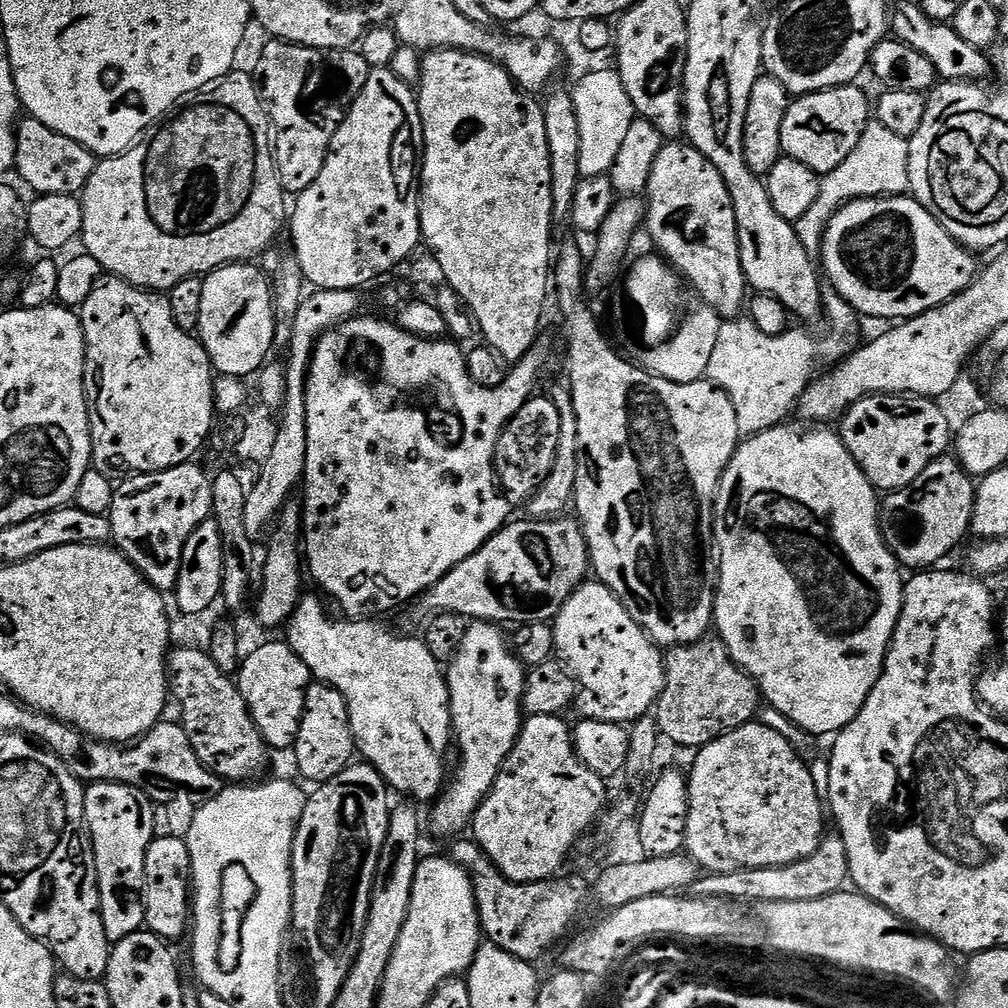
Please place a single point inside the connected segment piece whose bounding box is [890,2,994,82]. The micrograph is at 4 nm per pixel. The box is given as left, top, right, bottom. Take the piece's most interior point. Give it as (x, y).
(954, 59)

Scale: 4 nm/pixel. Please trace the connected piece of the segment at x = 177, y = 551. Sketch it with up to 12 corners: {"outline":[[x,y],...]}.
{"outline":[[196,462],[121,479],[111,543],[175,593],[182,550],[212,516]]}

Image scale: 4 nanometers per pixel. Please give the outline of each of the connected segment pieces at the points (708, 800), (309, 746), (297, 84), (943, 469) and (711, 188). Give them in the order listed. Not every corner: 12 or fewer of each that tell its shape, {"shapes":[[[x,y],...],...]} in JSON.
{"shapes":[[[727,729],[687,773],[705,873],[814,854],[826,808],[778,729]],[[308,685],[294,745],[313,785],[357,755],[346,698]],[[269,39],[258,87],[276,173],[299,194],[326,166],[345,109],[321,49]],[[955,455],[880,500],[888,548],[928,570],[969,539],[976,484]],[[688,142],[646,189],[655,251],[722,318],[745,311],[730,190]]]}

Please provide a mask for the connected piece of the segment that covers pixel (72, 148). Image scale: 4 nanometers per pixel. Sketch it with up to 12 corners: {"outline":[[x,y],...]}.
{"outline":[[24,118],[15,171],[42,196],[83,193],[98,160]]}

